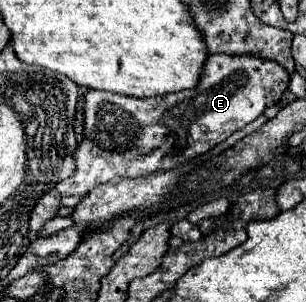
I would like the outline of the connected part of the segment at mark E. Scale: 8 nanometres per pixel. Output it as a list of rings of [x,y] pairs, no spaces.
[[[209,55],[197,87],[189,91],[177,91],[173,95],[157,95],[153,99],[129,99],[129,95],[113,95],[109,91],[87,91],[85,101],[85,131],[77,151],[73,153],[77,163],[77,173],[65,183],[57,183],[61,195],[87,195],[101,183],[113,177],[139,177],[157,169],[171,169],[185,159],[203,155],[215,145],[223,143],[229,135],[243,129],[247,123],[255,121],[269,105],[277,103],[287,89],[289,73],[281,69],[275,61],[259,59],[255,55]]]

